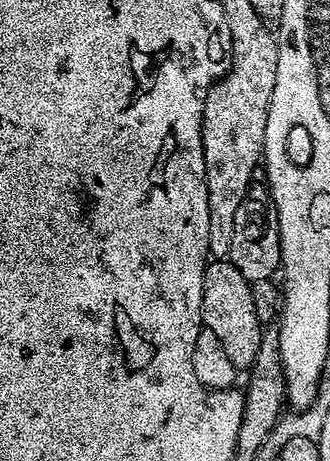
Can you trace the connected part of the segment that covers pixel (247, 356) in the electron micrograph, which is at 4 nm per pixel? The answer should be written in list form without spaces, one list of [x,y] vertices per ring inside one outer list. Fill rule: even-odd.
[[[217,258],[206,263],[203,278],[203,302],[201,303],[201,322],[211,330],[223,346],[231,366],[239,370],[249,370],[259,354],[263,325],[255,318],[255,302],[251,298],[251,282],[235,270],[227,258]]]

